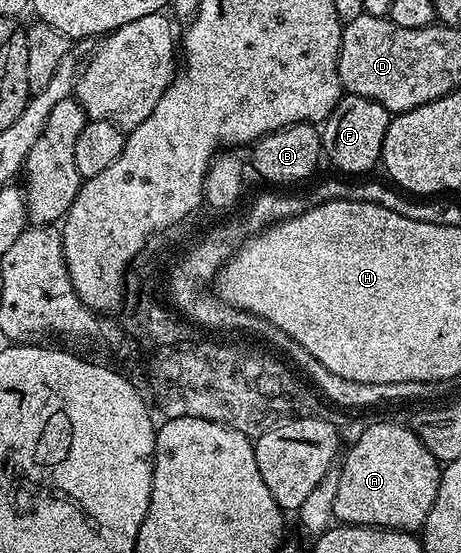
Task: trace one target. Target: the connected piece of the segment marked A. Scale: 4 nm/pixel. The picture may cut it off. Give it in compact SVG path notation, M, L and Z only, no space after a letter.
M372 422L346 454L347 450L338 466L341 475L334 499L335 521L345 526L423 531L426 516L434 508L434 496L438 496L442 463L422 444L415 429L400 422Z

